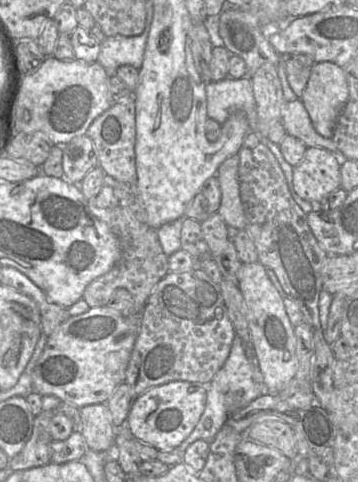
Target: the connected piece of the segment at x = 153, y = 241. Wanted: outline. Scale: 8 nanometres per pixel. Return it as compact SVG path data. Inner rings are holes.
M105 174L101 191L88 200L92 214L107 224L116 236L121 256L107 273L91 281L82 298L90 308L106 306L117 288L125 288L135 302L135 314L141 315L157 284L169 272L168 256L163 251L157 229L149 225L136 183L120 182Z

